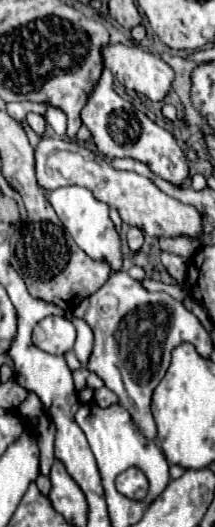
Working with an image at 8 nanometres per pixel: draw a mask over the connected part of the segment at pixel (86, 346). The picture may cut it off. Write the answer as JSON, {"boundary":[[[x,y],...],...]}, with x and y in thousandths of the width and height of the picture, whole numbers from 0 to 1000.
{"boundary":[[[340,600],[330,611],[340,611],[349,626],[358,626],[358,645],[349,645],[340,664],[349,664],[358,679],[367,679],[367,687],[395,694],[405,683],[414,683],[414,676],[423,676],[423,664],[433,664],[433,626],[377,603]]]}

